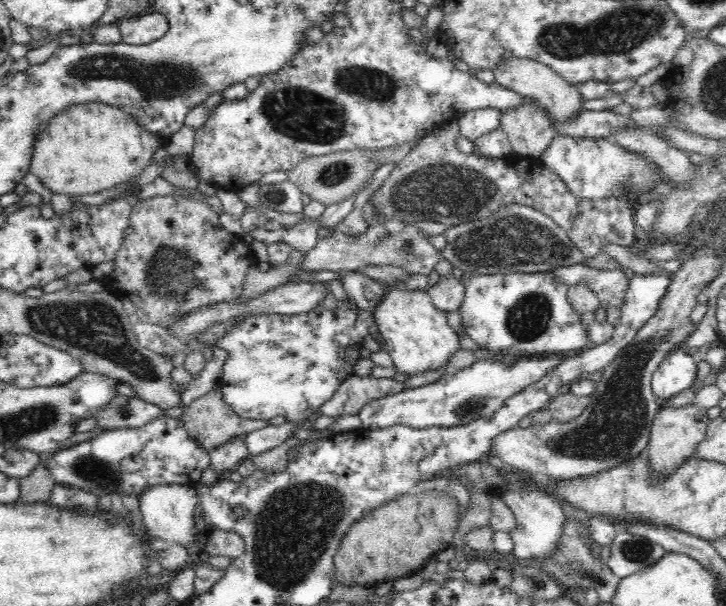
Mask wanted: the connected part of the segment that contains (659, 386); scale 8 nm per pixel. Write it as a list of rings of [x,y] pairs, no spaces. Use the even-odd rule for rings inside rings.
[[[682,348],[666,356],[652,376],[654,397],[666,401],[691,388],[703,373],[698,369],[697,359]]]

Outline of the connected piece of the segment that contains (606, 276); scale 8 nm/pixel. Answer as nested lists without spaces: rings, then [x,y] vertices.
[[[576,263],[558,268],[554,273],[556,279],[568,286],[586,283],[601,300],[600,307],[606,311],[605,320],[614,326],[618,324],[624,306],[624,294],[628,290],[629,278],[626,272],[620,269],[597,269]]]

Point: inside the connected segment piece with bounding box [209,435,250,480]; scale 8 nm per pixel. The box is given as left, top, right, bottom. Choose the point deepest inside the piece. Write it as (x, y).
(224, 459)

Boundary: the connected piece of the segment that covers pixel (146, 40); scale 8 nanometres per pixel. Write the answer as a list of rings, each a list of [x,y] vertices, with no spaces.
[[[153,11],[144,16],[122,19],[117,26],[122,34],[122,43],[128,45],[146,45],[162,39],[170,28],[168,19]]]

